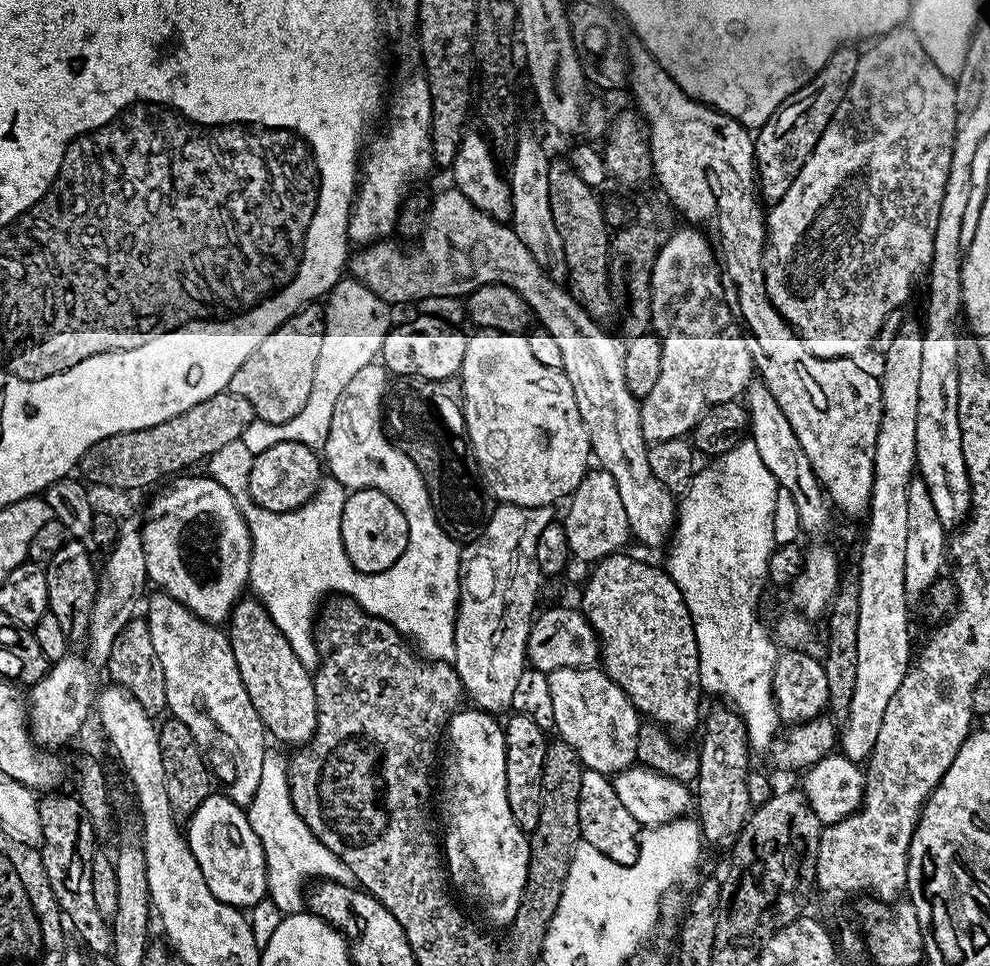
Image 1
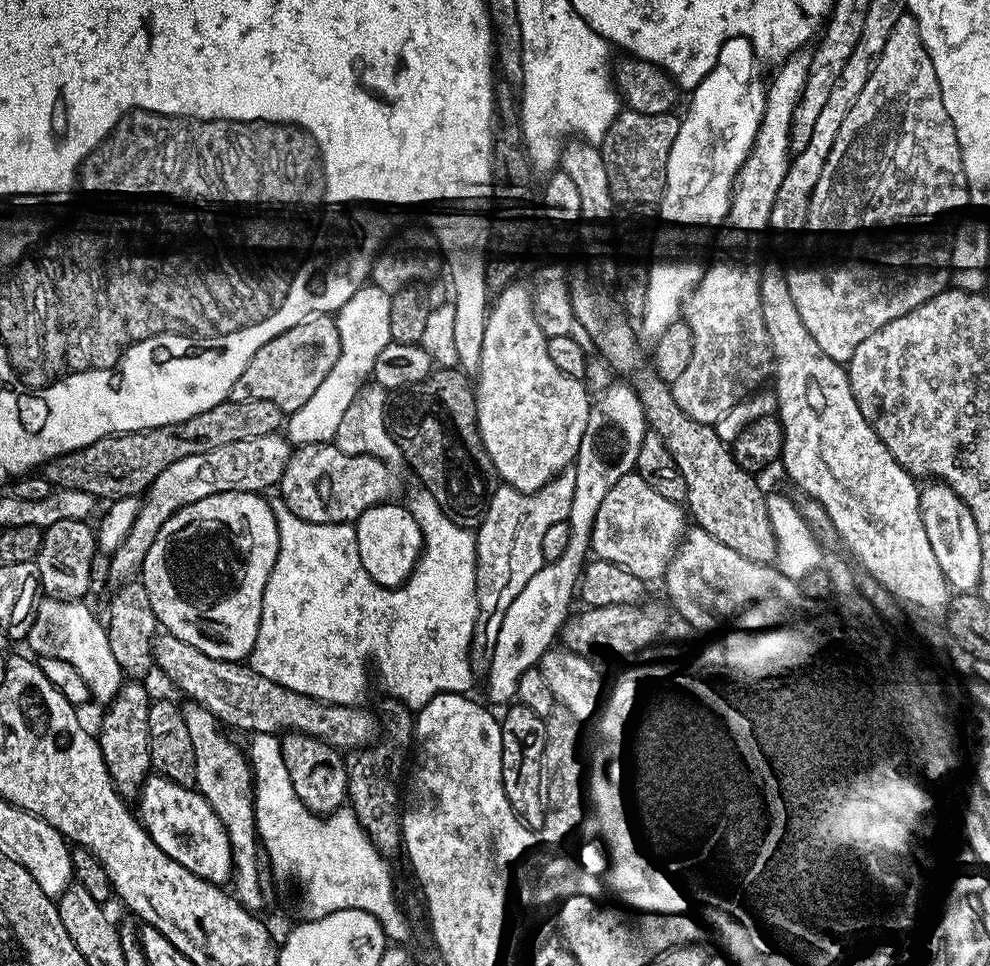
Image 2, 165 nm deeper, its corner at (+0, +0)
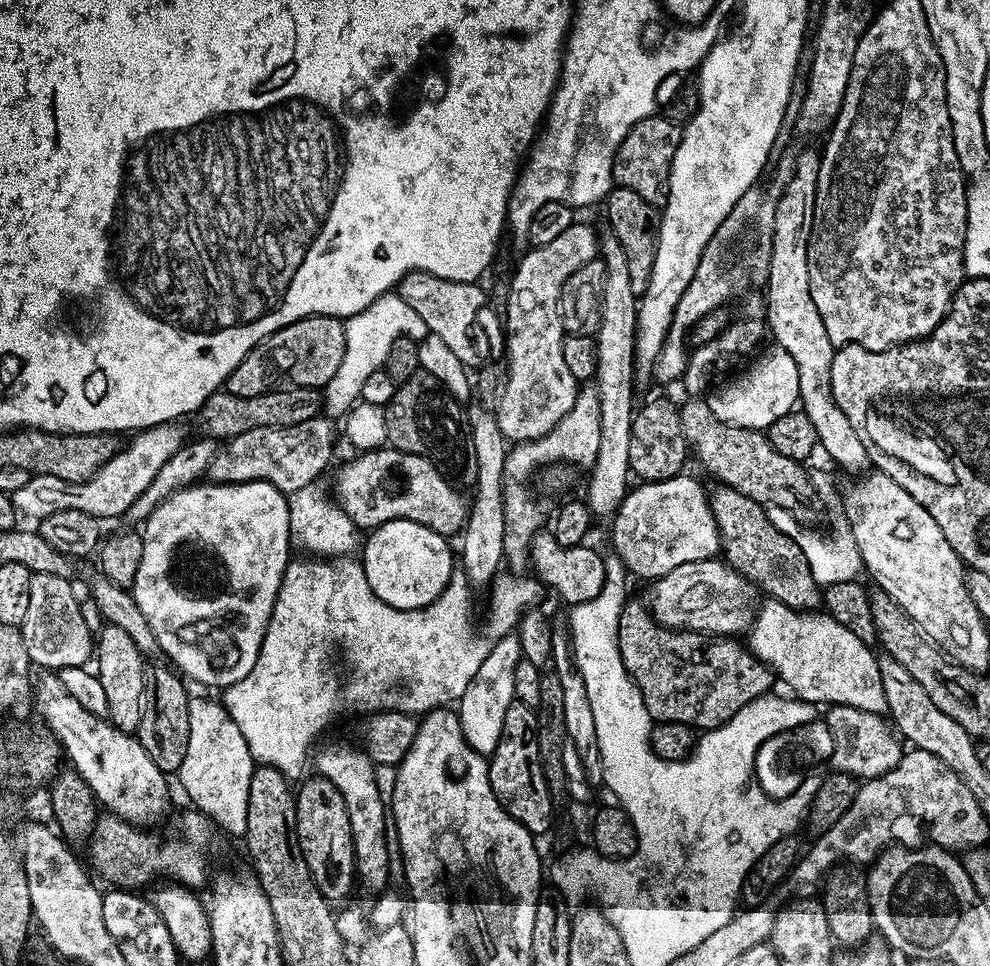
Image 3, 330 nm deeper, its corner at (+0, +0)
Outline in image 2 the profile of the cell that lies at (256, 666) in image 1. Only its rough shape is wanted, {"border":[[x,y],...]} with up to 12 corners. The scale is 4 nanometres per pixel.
{"border":[[301,732],[280,740],[295,796],[317,815],[343,807],[341,751]]}

